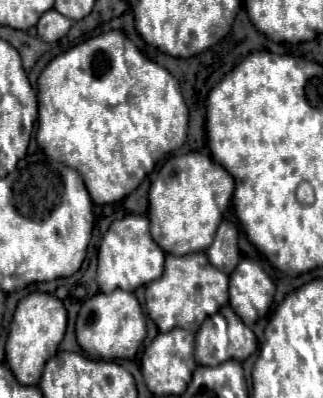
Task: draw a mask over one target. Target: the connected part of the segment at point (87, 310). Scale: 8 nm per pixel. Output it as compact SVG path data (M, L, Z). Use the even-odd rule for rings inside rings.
M114 290L110 294L98 292L86 300L78 312L76 320L76 340L84 352L92 358L114 360L114 358L134 358L140 344L146 338L146 324L140 304L134 294L124 290Z

